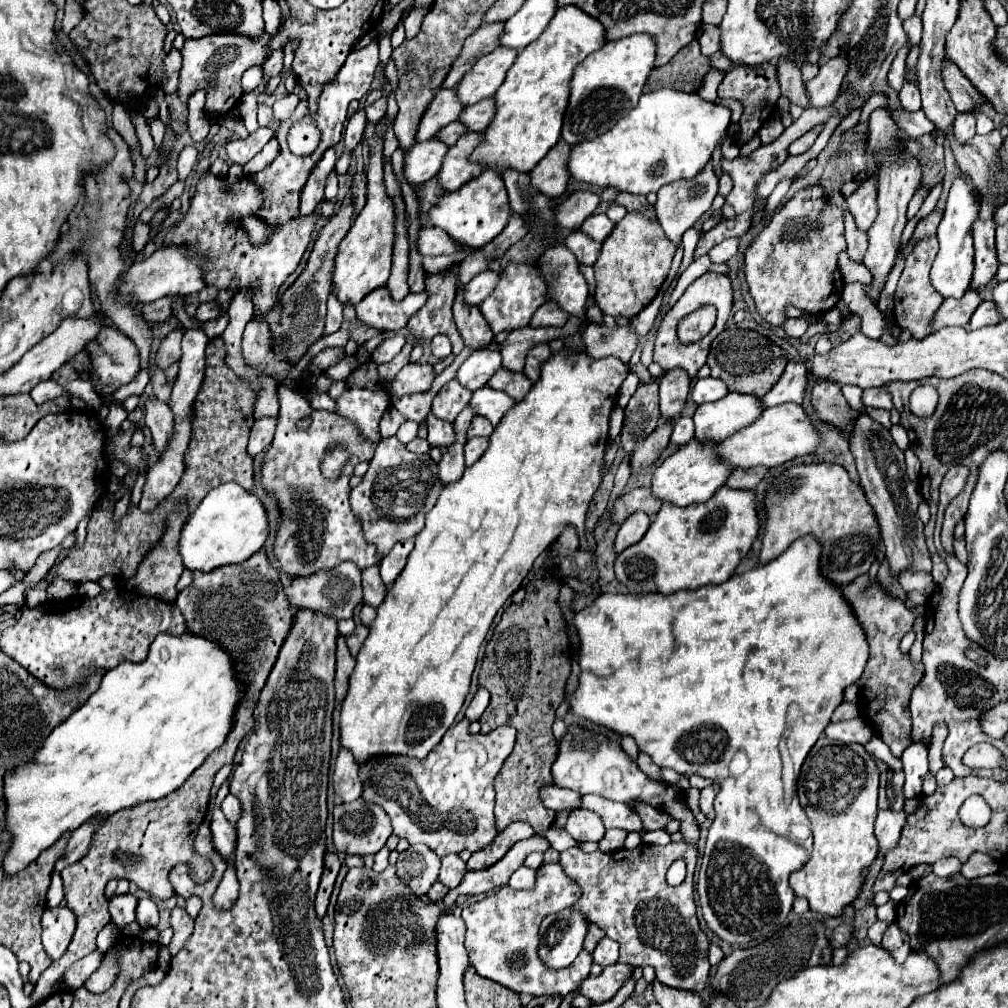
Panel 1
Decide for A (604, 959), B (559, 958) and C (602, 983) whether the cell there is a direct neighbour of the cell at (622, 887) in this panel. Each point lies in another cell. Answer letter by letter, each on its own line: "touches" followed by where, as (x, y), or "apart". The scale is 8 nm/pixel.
A: touches (618, 944)
B: touches (582, 913)
C: touches (626, 963)

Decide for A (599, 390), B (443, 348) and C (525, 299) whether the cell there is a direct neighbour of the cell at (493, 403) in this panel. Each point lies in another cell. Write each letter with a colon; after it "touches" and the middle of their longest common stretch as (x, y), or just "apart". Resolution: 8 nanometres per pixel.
A: touches (505, 414)
B: apart
C: apart

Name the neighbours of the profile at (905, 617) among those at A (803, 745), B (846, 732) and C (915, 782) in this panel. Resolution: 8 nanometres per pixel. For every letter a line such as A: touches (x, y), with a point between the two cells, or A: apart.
A: touches (861, 629)
B: touches (868, 724)
C: touches (905, 749)

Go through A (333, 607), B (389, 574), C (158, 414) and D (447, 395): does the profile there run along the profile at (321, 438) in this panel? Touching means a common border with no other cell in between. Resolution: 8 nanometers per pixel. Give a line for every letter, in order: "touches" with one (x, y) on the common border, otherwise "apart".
A: touches (332, 569)
B: touches (380, 573)
C: apart
D: apart

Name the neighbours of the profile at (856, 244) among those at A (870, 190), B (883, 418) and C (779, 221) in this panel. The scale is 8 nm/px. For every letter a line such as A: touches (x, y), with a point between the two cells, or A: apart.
A: touches (855, 222)
B: apart
C: touches (844, 231)

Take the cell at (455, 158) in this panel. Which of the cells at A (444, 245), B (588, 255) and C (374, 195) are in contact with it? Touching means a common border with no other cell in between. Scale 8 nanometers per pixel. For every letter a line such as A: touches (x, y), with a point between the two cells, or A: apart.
A: apart
B: apart
C: apart

